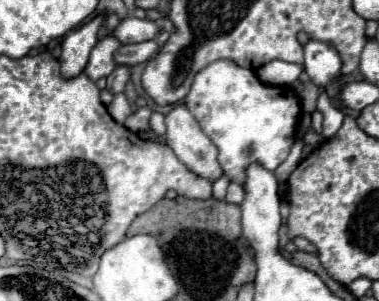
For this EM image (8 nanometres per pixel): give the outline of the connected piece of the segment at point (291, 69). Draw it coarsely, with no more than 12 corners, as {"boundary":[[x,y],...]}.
{"boundary":[[273,60],[257,70],[263,84],[291,86],[301,64]]}

